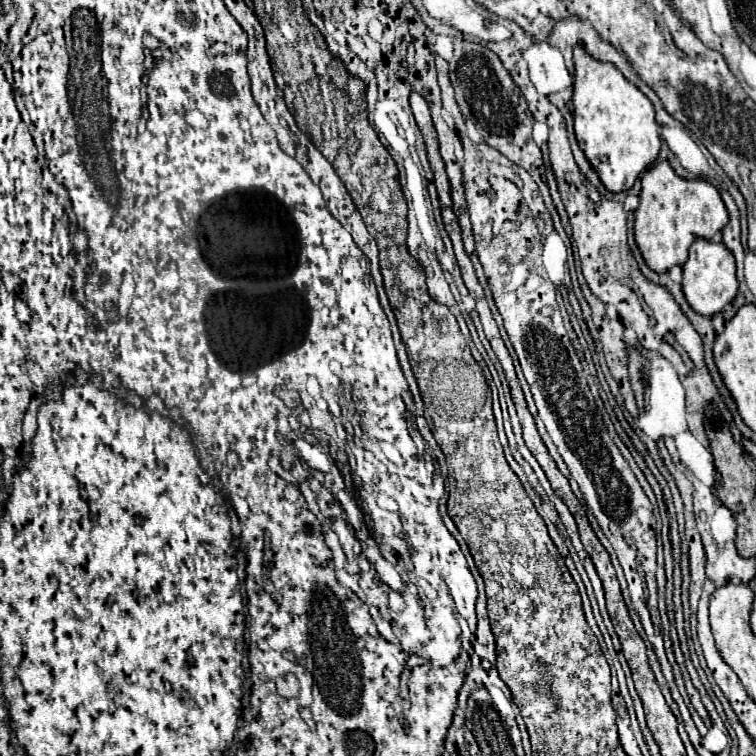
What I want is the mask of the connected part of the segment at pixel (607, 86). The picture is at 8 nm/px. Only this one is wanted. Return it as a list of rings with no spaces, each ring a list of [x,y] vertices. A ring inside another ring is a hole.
[[[581,42],[573,50],[573,62],[575,136],[587,160],[599,172],[601,182],[611,192],[627,192],[637,176],[657,160],[661,136],[655,120],[655,108],[615,64],[593,58]]]

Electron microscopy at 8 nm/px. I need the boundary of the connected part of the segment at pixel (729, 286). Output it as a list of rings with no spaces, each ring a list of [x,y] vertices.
[[[697,238],[689,248],[689,258],[683,266],[683,294],[687,302],[703,316],[715,316],[721,312],[737,294],[739,282],[735,274],[735,256],[723,242]]]

